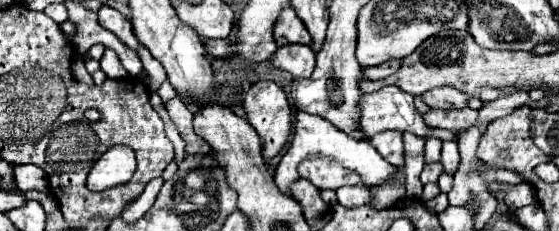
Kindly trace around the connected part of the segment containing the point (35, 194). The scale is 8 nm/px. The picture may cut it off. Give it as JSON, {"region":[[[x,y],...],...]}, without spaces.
{"region":[[[28,191],[26,192],[27,200],[36,200],[36,202],[40,202],[42,204],[42,208],[46,210],[46,214],[50,214],[52,210],[56,210],[58,206],[56,206],[56,202],[54,202],[54,198],[50,196],[50,192],[48,191]]]}

